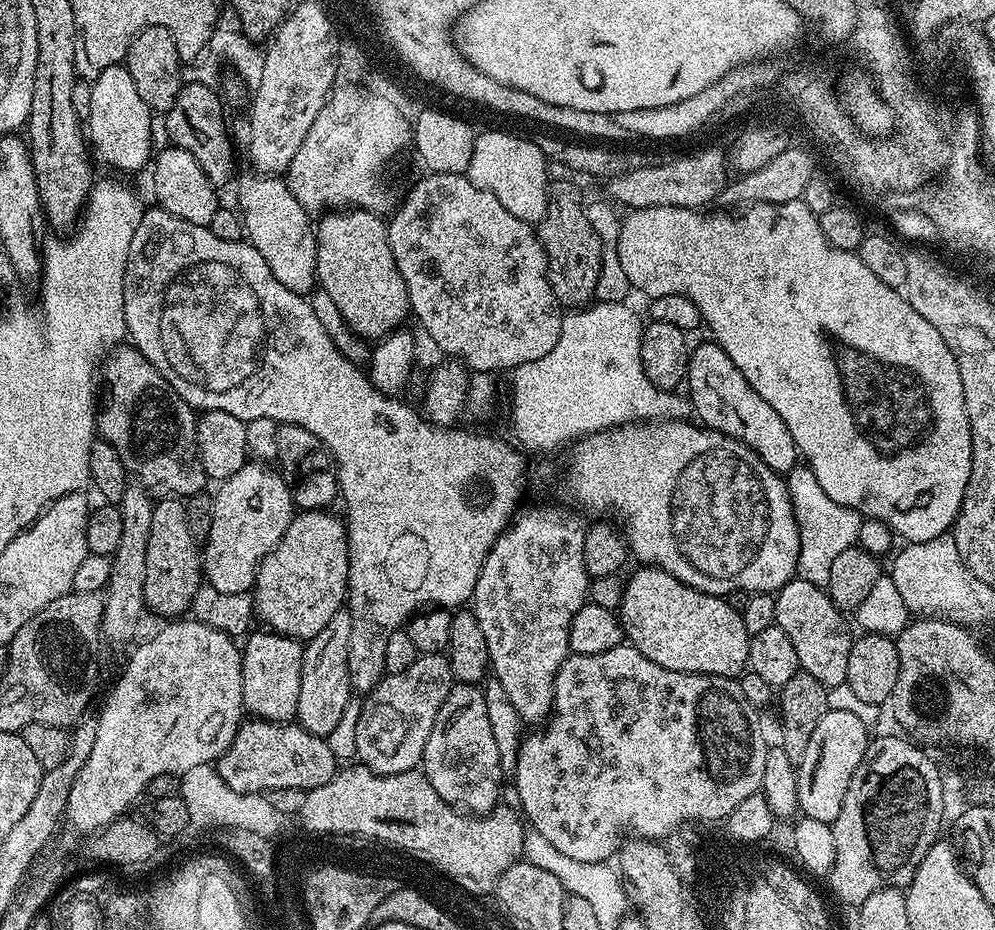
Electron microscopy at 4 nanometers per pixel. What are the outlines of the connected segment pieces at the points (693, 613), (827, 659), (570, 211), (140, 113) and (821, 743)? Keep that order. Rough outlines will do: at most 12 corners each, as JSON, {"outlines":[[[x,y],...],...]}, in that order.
{"outlines":[[[655,566],[627,577],[627,643],[666,670],[736,678],[750,637],[725,597]],[[799,578],[776,597],[776,623],[802,671],[846,681],[854,632],[821,585]],[[549,191],[538,235],[561,309],[597,299],[604,244],[586,200]],[[123,63],[91,81],[87,139],[118,171],[149,163],[152,109]],[[850,710],[818,718],[796,765],[803,815],[830,825],[868,749]]]}

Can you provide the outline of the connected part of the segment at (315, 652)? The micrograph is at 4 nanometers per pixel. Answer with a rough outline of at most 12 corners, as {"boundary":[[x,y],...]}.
{"boundary":[[350,614],[304,644],[295,719],[327,738],[353,699]]}

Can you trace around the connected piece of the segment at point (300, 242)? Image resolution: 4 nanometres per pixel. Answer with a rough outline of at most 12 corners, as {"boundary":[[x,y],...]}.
{"boundary":[[241,175],[247,243],[270,274],[317,287],[314,220],[279,175]]}

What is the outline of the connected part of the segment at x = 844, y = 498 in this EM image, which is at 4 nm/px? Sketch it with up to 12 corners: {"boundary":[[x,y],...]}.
{"boundary":[[803,199],[633,208],[838,506],[901,541],[972,469],[942,334]]}

